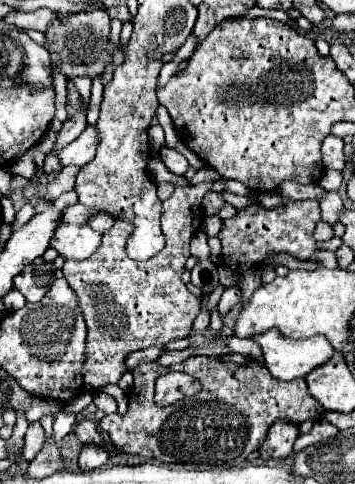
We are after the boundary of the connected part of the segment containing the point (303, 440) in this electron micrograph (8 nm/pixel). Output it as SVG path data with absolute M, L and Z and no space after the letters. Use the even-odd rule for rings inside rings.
M320 418L320 420L314 422L314 426L312 426L312 430L310 430L308 434L300 434L300 436L298 436L298 440L296 440L296 444L294 444L294 452L300 452L300 450L304 450L306 446L316 444L316 442L326 440L326 438L332 438L332 436L336 436L336 434L338 434L338 428L332 426L332 424L328 424L324 418Z

